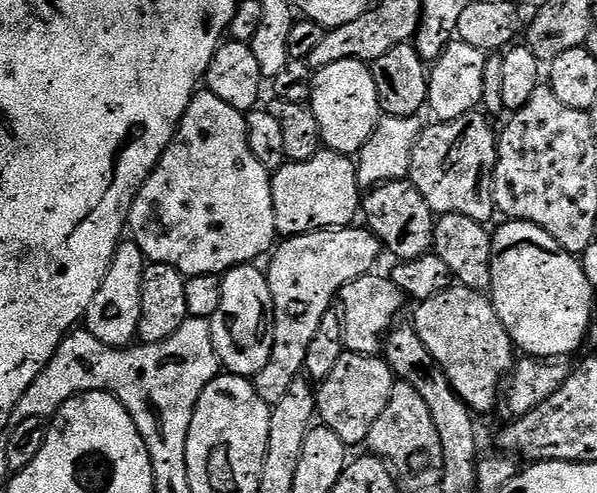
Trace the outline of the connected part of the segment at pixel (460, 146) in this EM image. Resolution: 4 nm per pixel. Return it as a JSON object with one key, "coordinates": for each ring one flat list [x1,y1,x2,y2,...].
{"coordinates":[[473,110,451,122,435,121,434,126,427,125,416,140,408,181,418,189,420,196,424,196,424,200,428,200,428,208,432,208,435,215,459,214,483,224,495,217,494,169,498,159,498,140,489,120,485,113]]}

